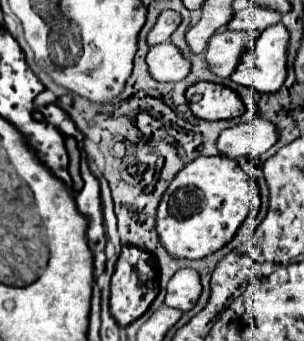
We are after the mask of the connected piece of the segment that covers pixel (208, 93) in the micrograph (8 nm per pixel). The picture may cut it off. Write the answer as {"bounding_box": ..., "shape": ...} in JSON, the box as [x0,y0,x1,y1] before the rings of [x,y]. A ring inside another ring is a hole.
{"bounding_box":[185,82,243,120],"shape":[[[197,82],[185,92],[189,110],[203,120],[227,120],[243,114],[243,102],[227,86],[213,82]]]}

